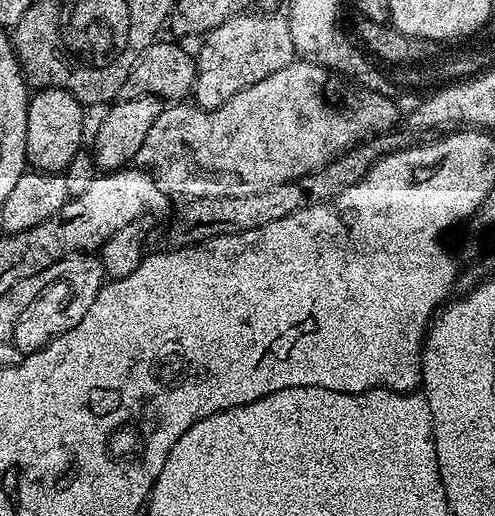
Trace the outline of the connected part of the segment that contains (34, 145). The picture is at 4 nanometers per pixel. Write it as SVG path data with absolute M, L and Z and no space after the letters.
M52 88L30 95L25 124L25 152L28 163L34 169L48 170L50 174L66 171L69 160L73 160L84 145L83 113L83 103L77 101L68 90Z

